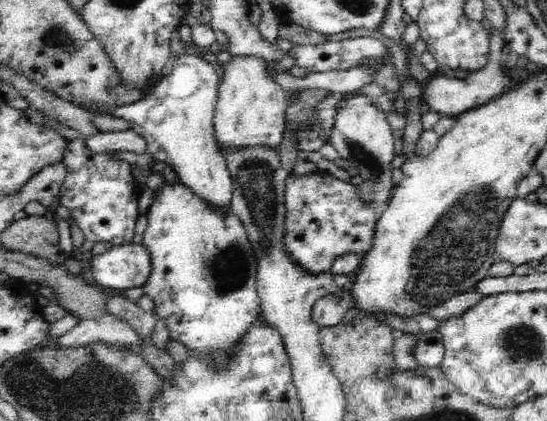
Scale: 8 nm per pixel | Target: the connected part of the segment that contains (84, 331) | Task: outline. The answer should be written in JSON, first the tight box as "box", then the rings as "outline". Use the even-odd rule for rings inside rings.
{"box":[60,316,142,348],"outline":[[[102,316],[98,320],[80,319],[72,330],[60,336],[60,348],[78,348],[102,341],[108,346],[142,346],[142,339],[132,325],[118,316]]]}

